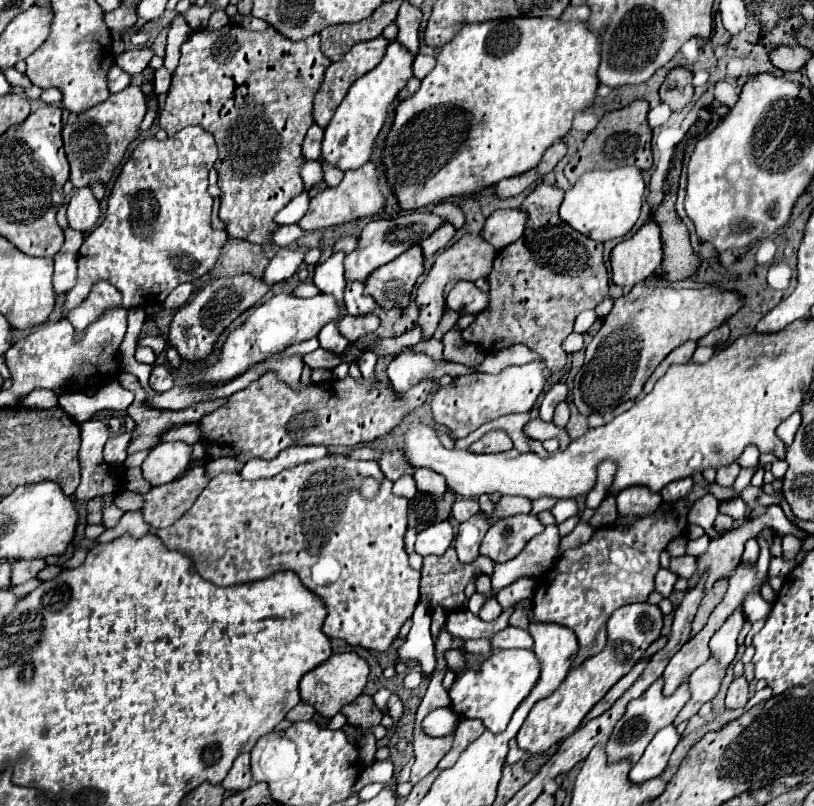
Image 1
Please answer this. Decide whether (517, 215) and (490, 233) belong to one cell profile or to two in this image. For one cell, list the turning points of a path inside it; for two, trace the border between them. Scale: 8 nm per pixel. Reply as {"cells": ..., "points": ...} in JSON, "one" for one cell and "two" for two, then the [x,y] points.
{"cells":"one","points":[[500,220]]}

